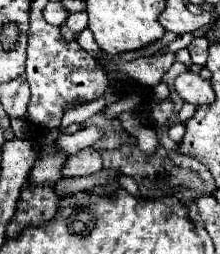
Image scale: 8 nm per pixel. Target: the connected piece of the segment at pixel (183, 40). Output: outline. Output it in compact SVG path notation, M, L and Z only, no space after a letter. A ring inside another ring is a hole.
M185 33L183 35L180 35L173 42L171 42L167 47L158 51L156 55L163 55L168 52L176 53L178 50L182 48L187 48L193 39L194 36L192 33Z

